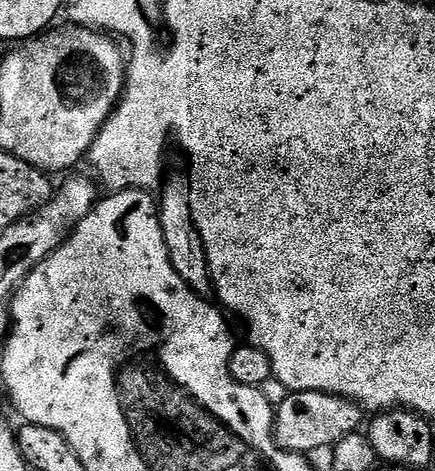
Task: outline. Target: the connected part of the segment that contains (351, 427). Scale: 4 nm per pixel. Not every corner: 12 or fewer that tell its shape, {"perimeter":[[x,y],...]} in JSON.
{"perimeter":[[289,392],[274,413],[288,453],[328,451],[365,410],[333,393]]}

